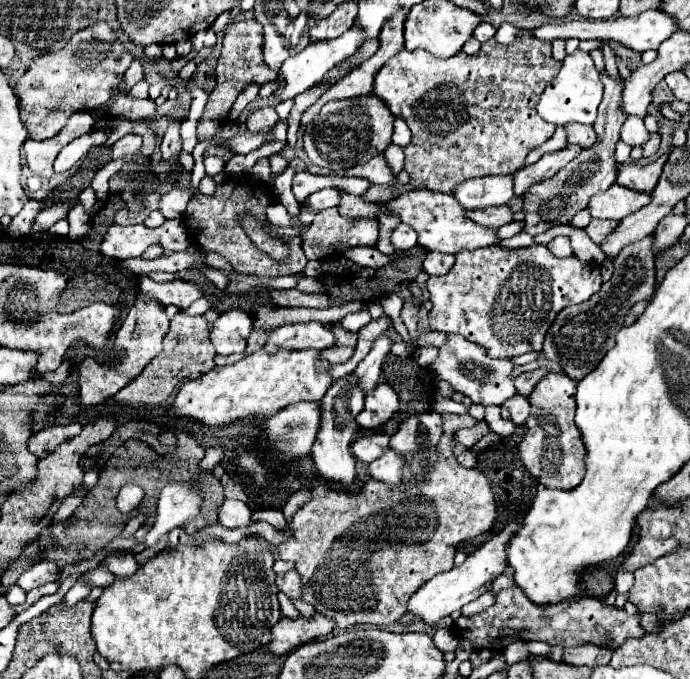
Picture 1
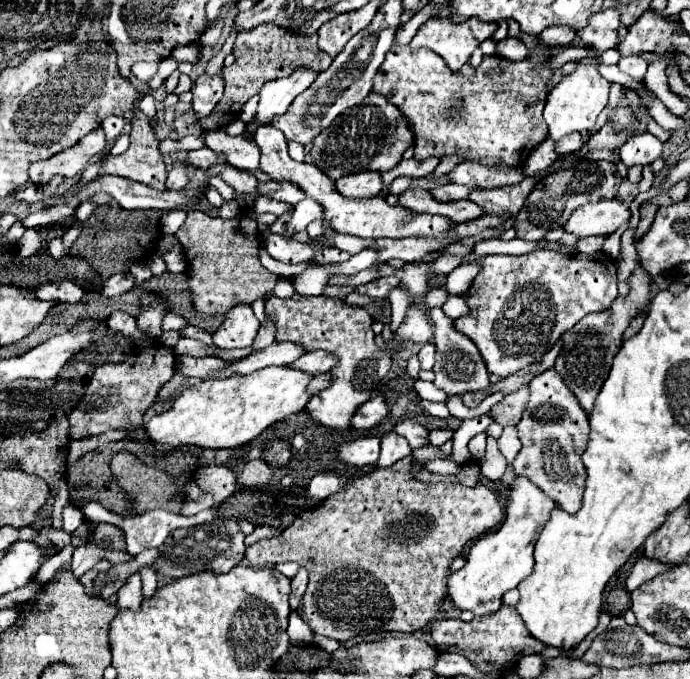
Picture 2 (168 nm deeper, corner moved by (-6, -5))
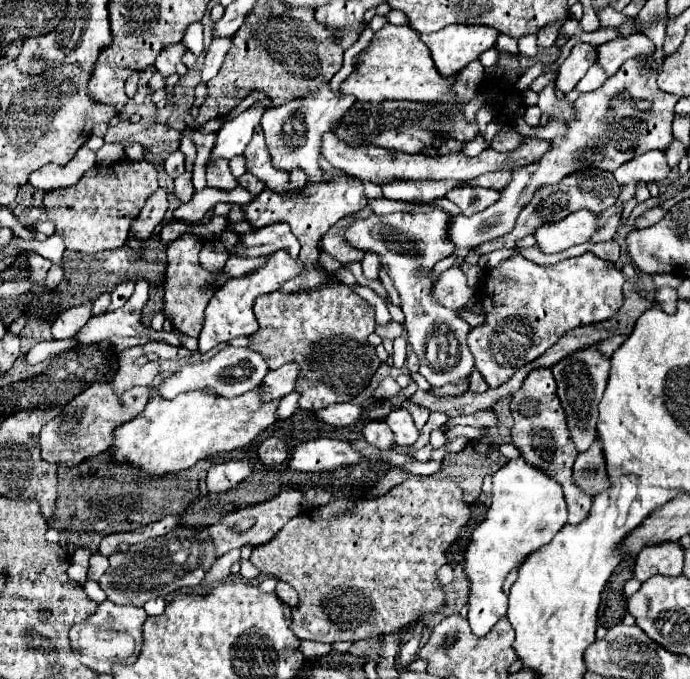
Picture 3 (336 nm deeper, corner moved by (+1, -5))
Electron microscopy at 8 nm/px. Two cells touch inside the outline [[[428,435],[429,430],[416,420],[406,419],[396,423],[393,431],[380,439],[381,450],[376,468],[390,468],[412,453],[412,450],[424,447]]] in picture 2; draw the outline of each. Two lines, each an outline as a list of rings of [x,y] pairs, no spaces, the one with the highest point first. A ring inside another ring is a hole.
[[[411,419],[396,423],[393,431],[396,431],[396,434],[408,441],[412,450],[416,450],[421,446],[424,447],[429,437],[429,430],[419,422],[416,422],[416,420]]]
[[[396,431],[384,434],[380,439],[380,447],[377,469],[390,468],[395,462],[402,460],[404,456],[408,456],[408,454],[412,453],[408,441],[400,437],[399,434],[396,434]]]

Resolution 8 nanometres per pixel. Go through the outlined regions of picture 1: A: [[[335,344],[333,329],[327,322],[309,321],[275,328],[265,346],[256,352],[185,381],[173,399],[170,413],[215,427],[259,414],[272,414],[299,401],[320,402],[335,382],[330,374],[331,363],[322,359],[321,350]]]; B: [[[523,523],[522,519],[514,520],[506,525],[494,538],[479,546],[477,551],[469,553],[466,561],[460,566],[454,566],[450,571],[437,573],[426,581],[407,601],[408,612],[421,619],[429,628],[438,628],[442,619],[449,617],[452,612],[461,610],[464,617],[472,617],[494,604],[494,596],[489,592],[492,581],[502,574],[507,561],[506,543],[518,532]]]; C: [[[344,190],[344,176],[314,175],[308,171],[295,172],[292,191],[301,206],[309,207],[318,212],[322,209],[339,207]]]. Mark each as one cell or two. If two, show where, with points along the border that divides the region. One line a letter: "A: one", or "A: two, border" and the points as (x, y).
A: two, border (265, 346), (269, 352), (278, 347), (289, 349), (318, 348), (320, 350)
B: two, border (488, 590), (486, 589), (476, 599), (464, 604), (461, 609)
C: two, border (340, 190), (335, 186), (325, 186), (300, 203)

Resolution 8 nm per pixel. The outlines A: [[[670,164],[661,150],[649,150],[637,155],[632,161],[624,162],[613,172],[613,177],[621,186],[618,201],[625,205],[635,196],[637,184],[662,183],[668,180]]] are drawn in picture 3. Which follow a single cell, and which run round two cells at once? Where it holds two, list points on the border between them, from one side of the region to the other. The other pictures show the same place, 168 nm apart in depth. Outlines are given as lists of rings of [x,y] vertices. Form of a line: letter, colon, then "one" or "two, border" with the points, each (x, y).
A: one

